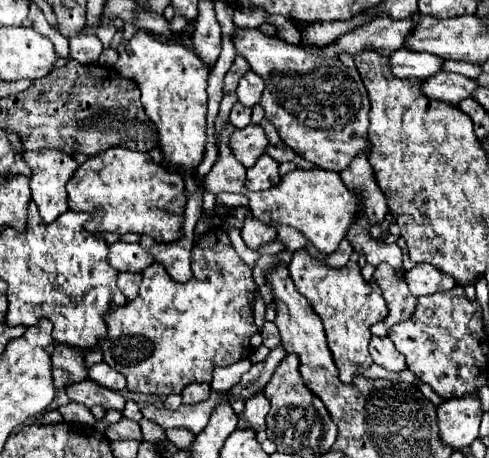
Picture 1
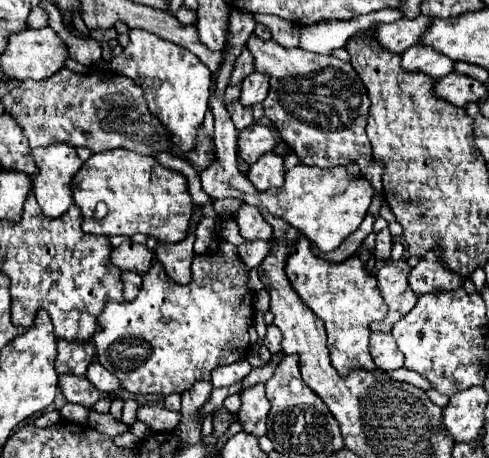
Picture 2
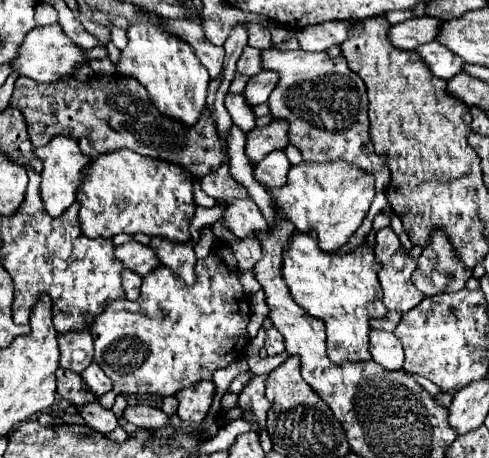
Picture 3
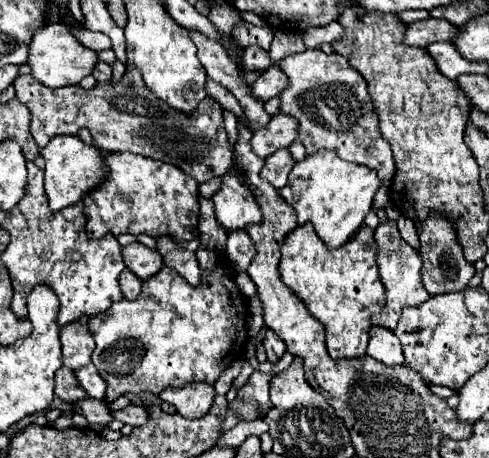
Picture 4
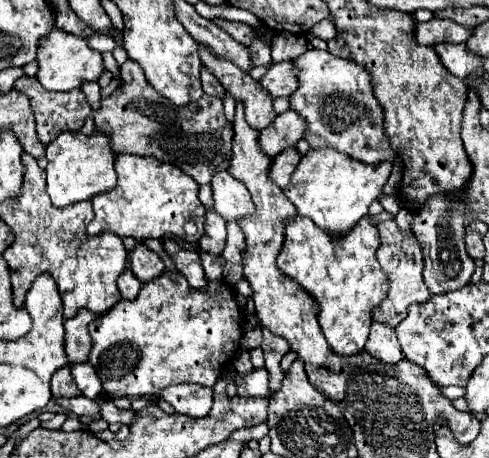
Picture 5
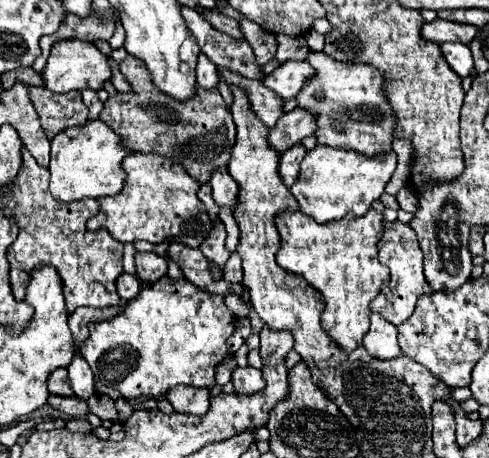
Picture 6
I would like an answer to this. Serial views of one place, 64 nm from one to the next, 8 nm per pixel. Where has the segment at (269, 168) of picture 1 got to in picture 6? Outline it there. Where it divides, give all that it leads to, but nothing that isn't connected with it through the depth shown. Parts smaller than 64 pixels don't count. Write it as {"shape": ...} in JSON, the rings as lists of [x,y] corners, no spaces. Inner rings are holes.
{"shape":[[[296,144],[290,150],[286,150],[280,158],[280,176],[284,180],[284,184],[292,186],[296,182],[296,176],[300,174],[300,162],[306,156],[306,148],[304,144]]]}

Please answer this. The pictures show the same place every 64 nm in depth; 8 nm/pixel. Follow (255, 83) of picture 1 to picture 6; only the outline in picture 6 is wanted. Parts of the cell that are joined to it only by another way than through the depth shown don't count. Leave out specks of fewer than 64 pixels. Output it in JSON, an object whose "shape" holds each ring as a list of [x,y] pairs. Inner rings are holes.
{"shape":[[[304,60],[302,62],[284,62],[272,74],[266,76],[264,84],[268,88],[272,88],[278,96],[288,100],[288,98],[298,96],[298,92],[308,82],[306,80],[308,76],[314,76],[312,66],[308,62],[304,62]]]}

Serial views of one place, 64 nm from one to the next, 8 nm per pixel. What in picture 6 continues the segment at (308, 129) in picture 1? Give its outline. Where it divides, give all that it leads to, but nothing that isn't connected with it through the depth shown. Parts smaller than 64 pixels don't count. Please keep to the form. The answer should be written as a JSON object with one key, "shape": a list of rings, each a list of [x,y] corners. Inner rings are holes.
{"shape":[[[310,52],[306,62],[312,64],[316,76],[308,80],[296,100],[300,108],[310,110],[318,120],[318,144],[352,148],[364,152],[366,156],[376,156],[390,150],[396,116],[384,96],[384,76],[372,66],[338,62],[324,52]]]}

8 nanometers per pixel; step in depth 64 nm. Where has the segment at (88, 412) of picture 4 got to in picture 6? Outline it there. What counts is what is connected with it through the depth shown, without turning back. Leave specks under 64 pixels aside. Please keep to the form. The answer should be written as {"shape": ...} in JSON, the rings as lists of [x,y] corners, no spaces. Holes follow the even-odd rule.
{"shape":[[[50,394],[48,396],[48,406],[54,408],[54,410],[60,410],[68,416],[74,416],[74,418],[86,418],[88,416],[88,406],[84,400],[76,398],[76,396],[70,396],[70,398],[64,398],[64,396],[54,396]]]}

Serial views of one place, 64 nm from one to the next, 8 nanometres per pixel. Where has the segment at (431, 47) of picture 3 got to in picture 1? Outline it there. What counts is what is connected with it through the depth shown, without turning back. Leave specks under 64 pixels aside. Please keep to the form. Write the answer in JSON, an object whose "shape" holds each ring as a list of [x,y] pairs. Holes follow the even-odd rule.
{"shape":[[[400,48],[400,52],[390,54],[390,64],[396,76],[430,78],[442,70],[444,60],[428,52],[408,52],[406,48]]]}

